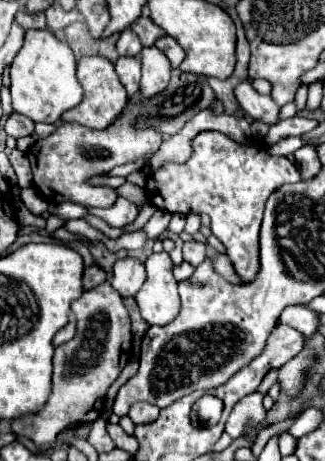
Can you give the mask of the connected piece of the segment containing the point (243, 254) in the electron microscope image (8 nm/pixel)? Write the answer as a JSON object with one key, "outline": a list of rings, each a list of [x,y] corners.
{"outline":[[[201,132],[193,138],[193,154],[185,164],[165,164],[161,170],[151,174],[147,178],[147,200],[164,210],[175,212],[195,212],[211,216],[211,232],[221,240],[221,244],[227,248],[227,256],[241,278],[243,284],[253,282],[259,270],[259,226],[263,218],[263,206],[271,192],[275,192],[285,182],[299,182],[301,174],[297,166],[285,158],[285,156],[273,156],[265,150],[265,144],[259,140],[253,140],[249,144],[239,144],[227,134],[221,132]]]}

